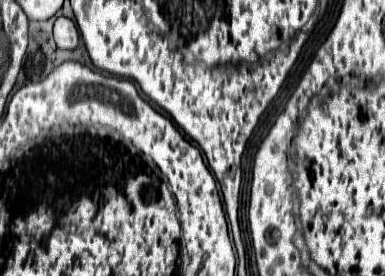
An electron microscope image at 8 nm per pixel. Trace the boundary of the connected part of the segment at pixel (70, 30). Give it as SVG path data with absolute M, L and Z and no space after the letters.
M59 17L55 21L53 35L55 35L55 43L59 49L75 49L79 45L79 29L67 17Z

